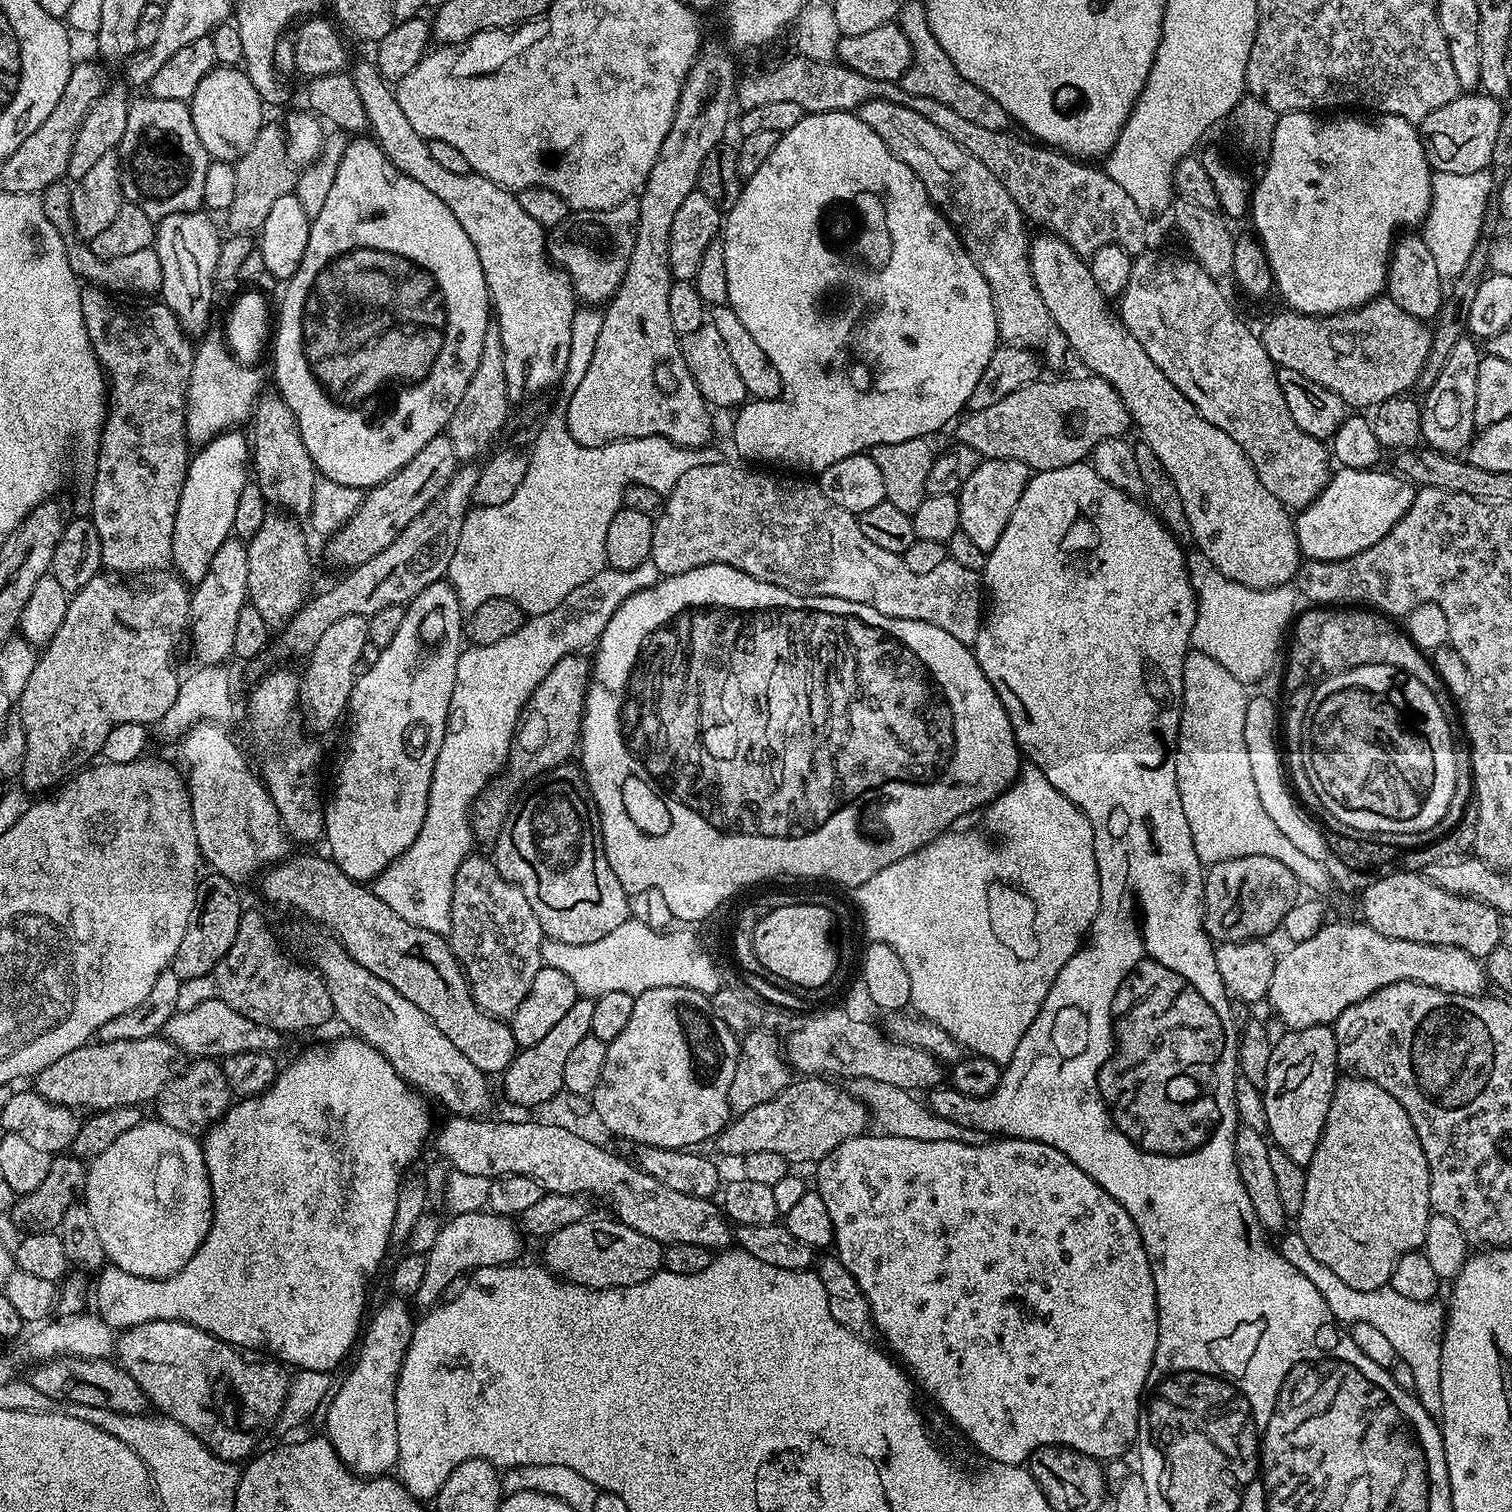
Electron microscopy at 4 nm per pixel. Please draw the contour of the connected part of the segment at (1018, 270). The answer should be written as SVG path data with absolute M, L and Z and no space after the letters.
M871 100L858 109L858 115L899 160L918 174L932 203L958 230L964 249L990 286L999 339L1004 344L1018 344L1021 348L1035 350L1047 367L1048 364L1052 368L1058 367L1070 349L1034 284L1028 261L1030 235L1024 229L1026 217L1014 198L1010 198L1006 186L1002 186L1002 182L998 182L998 178L994 178L994 174L974 158L974 154L942 134L934 122L926 122L922 114L910 110L907 103Z

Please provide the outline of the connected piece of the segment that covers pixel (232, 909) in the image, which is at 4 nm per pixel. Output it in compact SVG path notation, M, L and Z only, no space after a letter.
M208 874L196 885L196 910L192 920L186 926L186 934L182 934L182 943L178 945L178 954L174 954L170 970L178 974L178 978L202 978L230 950L240 925L240 892L237 881L228 880L219 874Z

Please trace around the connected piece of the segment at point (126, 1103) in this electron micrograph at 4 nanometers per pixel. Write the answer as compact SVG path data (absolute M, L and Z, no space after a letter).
M163 1035L134 1038L122 1042L89 1042L78 1050L70 1050L58 1062L50 1062L34 1078L34 1091L51 1104L61 1104L73 1110L89 1108L89 1113L105 1112L108 1108L144 1106L156 1096L178 1073L184 1071L184 1052Z

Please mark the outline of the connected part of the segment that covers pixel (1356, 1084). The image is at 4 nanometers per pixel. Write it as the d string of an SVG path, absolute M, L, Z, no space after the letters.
M1348 1074L1337 1079L1336 1089L1330 1102L1330 1114L1326 1114L1326 1126L1320 1135L1320 1145L1314 1150L1314 1158L1306 1165L1306 1194L1302 1198L1302 1210L1294 1220L1302 1242L1306 1242L1310 1254L1314 1254L1314 1258L1318 1258L1322 1266L1330 1266L1330 1270L1334 1270L1334 1274L1338 1274L1338 1278L1342 1278L1346 1286L1354 1286L1354 1290L1378 1290L1391 1281L1394 1266L1402 1254L1423 1249L1426 1226L1431 1215L1433 1211L1430 1202L1430 1170L1426 1162L1426 1154L1422 1150L1422 1142L1418 1142L1418 1134L1402 1102L1386 1094L1382 1086L1378 1086L1373 1080L1365 1080L1363 1076Z

